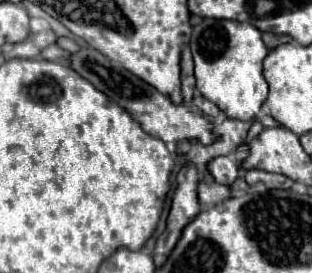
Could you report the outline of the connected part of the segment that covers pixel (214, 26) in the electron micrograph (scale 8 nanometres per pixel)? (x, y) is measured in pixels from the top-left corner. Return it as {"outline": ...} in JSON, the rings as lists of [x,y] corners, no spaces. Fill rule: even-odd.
{"outline":[[[203,19],[193,27],[189,47],[195,61],[195,87],[199,93],[213,101],[229,119],[255,119],[267,99],[267,81],[263,79],[263,59],[267,55],[267,47],[261,39],[261,31],[251,23]]]}

